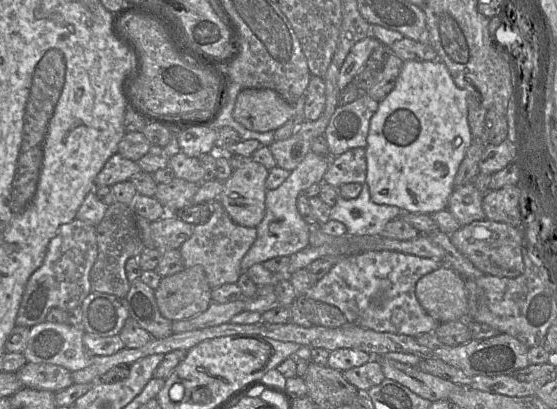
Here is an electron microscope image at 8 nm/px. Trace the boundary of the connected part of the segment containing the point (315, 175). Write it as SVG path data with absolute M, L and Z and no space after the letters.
M310 151L304 160L290 172L289 177L276 189L267 190L266 211L261 223L256 227L257 237L241 261L242 272L252 265L279 257L291 257L309 246L310 225L302 218L297 208L301 192L313 184L322 184L330 164L330 157L320 156Z

